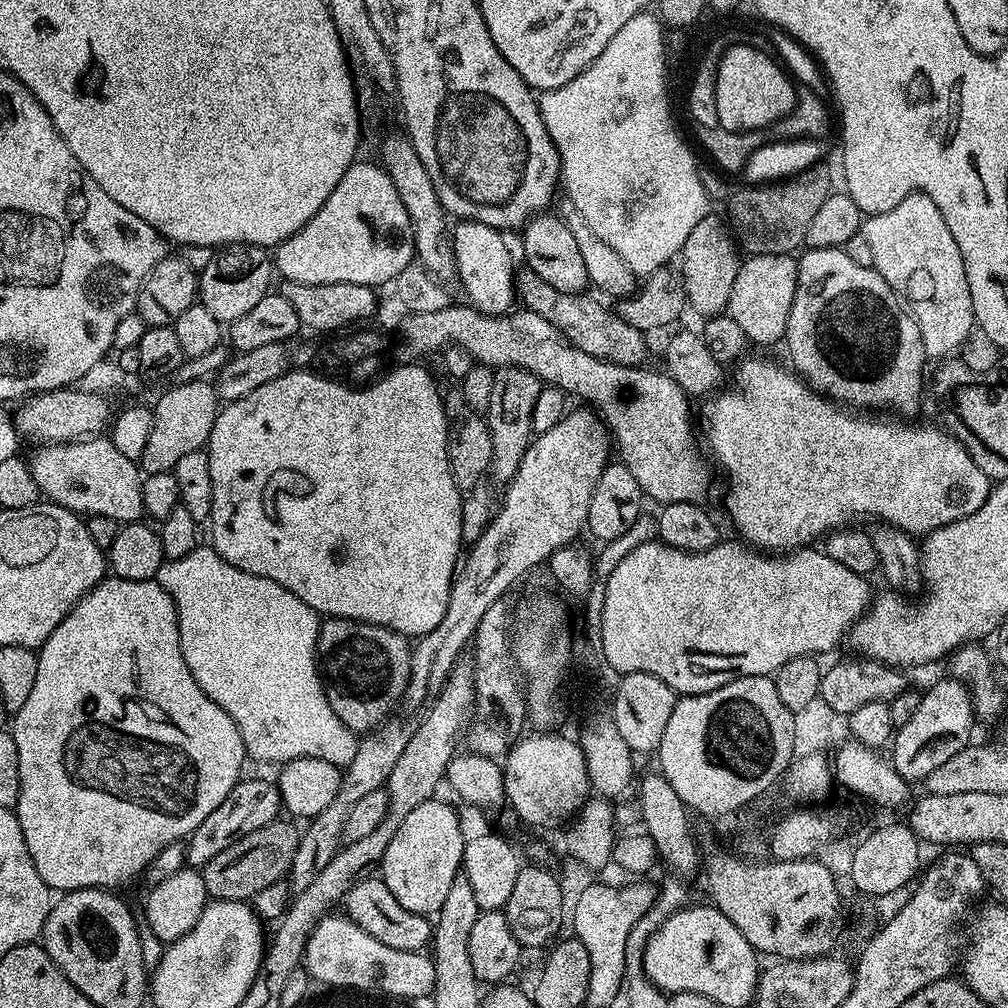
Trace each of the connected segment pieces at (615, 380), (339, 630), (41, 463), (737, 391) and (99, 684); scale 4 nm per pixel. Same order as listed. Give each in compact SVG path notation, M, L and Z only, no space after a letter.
M456 302L449 303L447 308L431 311L429 313L416 313L408 312L404 314L400 321L396 324L396 329L393 330L392 336L390 332L390 352L392 348L392 356L396 359L396 362L420 362L423 361L423 356L428 356L431 352L436 352L436 354L443 353L445 348L449 348L450 345L462 346L467 352L472 355L473 361L478 364L487 364L489 368L497 370L506 367L518 367L522 370L529 371L530 374L536 375L539 380L543 381L545 385L555 386L561 388L565 394L569 397L575 398L575 396L581 396L581 401L587 402L599 415L602 417L609 433L611 439L614 441L614 448L620 451L620 456L618 456L619 463L622 463L628 467L630 474L634 474L634 482L638 482L641 493L645 497L648 496L652 500L657 500L657 505L663 506L669 504L670 502L690 502L691 504L704 504L707 501L708 487L712 484L712 476L708 473L708 468L706 465L700 461L700 456L696 453L696 440L698 444L698 436L692 433L692 424L694 428L694 408L692 408L688 403L690 403L690 397L688 393L682 390L682 386L678 386L678 382L674 382L674 378L669 376L667 371L660 370L660 372L651 372L648 366L637 366L631 368L630 366L622 366L621 364L612 364L609 360L599 360L594 358L590 354L586 354L586 350L578 350L578 346L574 346L566 338L566 334L562 334L562 330L558 330L558 326L550 326L550 322L546 322L546 318L542 318L542 314L534 314L527 310L509 310L504 313L503 316L487 316L484 312L479 312L477 308L469 306L467 303L461 302L461 304L456 304Z
M328 618L321 623L316 643L316 663L324 682L324 693L340 721L351 732L367 734L379 728L386 718L393 715L396 703L405 699L408 680L411 678L413 645L409 637L377 624L363 624L357 620Z
M97 434L69 444L46 444L35 451L30 456L30 467L34 482L38 482L40 487L41 497L85 517L114 518L120 526L145 519L141 469L137 461L121 454L107 435Z
M744 358L735 365L736 377L723 390L709 395L703 401L704 409L699 409L698 424L704 427L702 440L708 443L708 452L720 463L722 471L728 475L728 493L724 496L724 508L732 519L734 527L740 531L739 539L747 542L757 550L763 550L768 554L784 554L789 550L795 550L811 545L812 540L823 537L829 532L845 527L851 516L869 516L872 522L883 522L891 527L900 528L913 538L923 538L935 528L946 526L955 520L966 518L978 510L986 502L990 491L990 481L978 466L974 466L974 458L970 458L968 451L956 441L956 437L939 427L931 428L928 424L912 425L900 418L885 418L880 414L857 414L847 407L841 406L835 400L829 400L827 396L815 392L805 380L801 380L795 371L783 368L772 360L748 360Z
M109 575L101 580L99 584L94 585L68 611L66 618L62 618L62 622L58 622L54 634L50 634L50 638L46 638L44 645L38 649L38 675L34 678L34 690L30 690L30 698L26 698L26 703L23 704L22 710L14 713L11 720L10 731L14 742L18 745L18 770L20 771L20 797L14 811L18 822L22 826L22 834L26 838L26 846L30 850L30 858L34 858L34 866L38 866L38 874L42 874L42 878L48 883L49 888L60 894L73 892L79 888L120 890L123 884L128 884L131 880L138 879L139 876L141 879L147 873L150 862L154 862L154 858L158 858L158 854L162 850L166 850L166 846L187 838L202 822L202 818L206 818L206 814L210 814L210 810L214 810L214 806L218 806L218 802L222 802L222 798L226 798L226 794L230 794L230 790L242 779L243 772L240 771L244 768L244 760L246 761L242 734L238 730L238 726L230 718L230 714L226 714L226 710L222 710L222 706L218 706L218 702L211 700L202 690L202 686L198 686L198 682L194 682L194 674L190 674L190 666L186 666L186 658L182 654L182 642L180 641L180 631L178 630L176 604L172 601L172 596L155 579L127 580L121 576Z

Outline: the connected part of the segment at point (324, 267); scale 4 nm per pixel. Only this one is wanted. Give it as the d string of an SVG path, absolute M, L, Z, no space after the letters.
M354 162L348 167L346 174L342 174L342 182L338 182L330 198L322 202L322 210L318 210L318 214L314 214L302 230L275 245L274 268L279 275L280 272L284 275L285 281L293 280L299 284L354 282L369 286L391 285L402 270L413 263L416 256L414 230L410 214L406 214L406 206L402 206L402 194L398 194L387 168L379 163L360 163Z

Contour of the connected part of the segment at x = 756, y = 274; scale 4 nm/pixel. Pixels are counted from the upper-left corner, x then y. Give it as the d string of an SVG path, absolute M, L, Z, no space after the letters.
M758 254L749 255L738 270L738 276L731 287L726 314L738 322L745 341L756 344L780 344L790 322L790 306L794 306L796 293L795 255Z

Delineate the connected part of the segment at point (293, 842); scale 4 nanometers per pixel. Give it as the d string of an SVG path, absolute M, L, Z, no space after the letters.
M280 818L275 822L262 826L242 838L238 838L222 854L210 858L202 869L206 890L212 900L242 900L250 902L258 890L270 886L274 882L285 879L289 875L294 862L295 851L298 850L301 833L287 819Z

